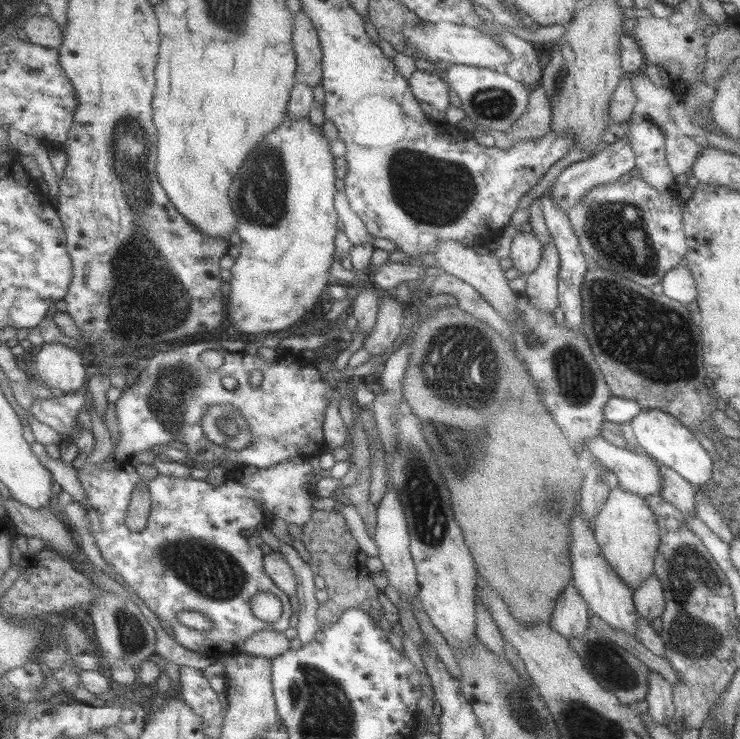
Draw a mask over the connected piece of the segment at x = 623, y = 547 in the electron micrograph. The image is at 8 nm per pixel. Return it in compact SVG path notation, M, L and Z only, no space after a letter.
M619 486L611 488L605 505L597 512L592 531L599 545L599 554L631 590L639 588L652 575L659 535L655 515L641 496L627 492Z

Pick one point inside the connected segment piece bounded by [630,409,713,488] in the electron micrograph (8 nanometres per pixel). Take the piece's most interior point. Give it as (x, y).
(660, 435)

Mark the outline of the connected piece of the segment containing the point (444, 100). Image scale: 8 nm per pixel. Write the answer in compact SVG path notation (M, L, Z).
M416 68L411 75L410 83L411 92L418 97L419 102L427 102L435 110L445 114L449 106L449 94L447 93L449 86L445 80L440 79L439 75L434 72L428 73Z

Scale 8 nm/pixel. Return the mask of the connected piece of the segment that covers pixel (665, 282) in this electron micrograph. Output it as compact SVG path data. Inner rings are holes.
M677 265L668 270L661 279L662 294L681 304L689 304L696 300L697 291L687 266Z

